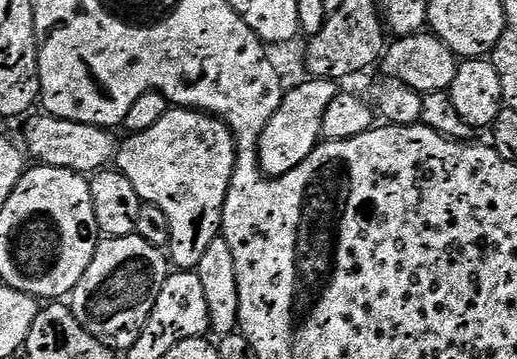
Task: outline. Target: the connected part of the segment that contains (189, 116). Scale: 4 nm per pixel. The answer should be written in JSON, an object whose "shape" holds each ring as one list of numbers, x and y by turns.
{"shape":[[170,108,156,124,151,124,138,134,129,134,118,145,115,159,116,169,120,170,131,184,135,184,135,192,142,202,150,202,163,208,163,216,169,221,168,257,178,271,196,271,203,252,207,252,207,244,214,242,221,233,221,217,223,204,231,184,233,169,237,163,237,144,232,132,218,118,208,113,188,108]]}

